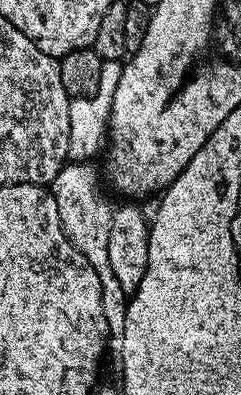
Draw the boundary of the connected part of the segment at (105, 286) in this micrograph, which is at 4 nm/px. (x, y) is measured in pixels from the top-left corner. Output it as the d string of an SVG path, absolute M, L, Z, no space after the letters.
M66 163L65 167L55 174L51 191L55 198L55 206L59 210L59 222L65 237L87 258L91 270L95 270L99 278L99 302L103 302L103 318L109 327L109 335L120 338L123 334L123 322L125 321L125 306L127 294L122 291L115 274L111 271L111 260L107 258L107 238L111 234L111 218L114 205L109 204L105 192L101 189L101 180L97 172L92 168L93 164Z

